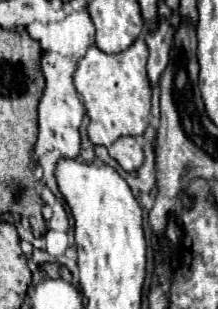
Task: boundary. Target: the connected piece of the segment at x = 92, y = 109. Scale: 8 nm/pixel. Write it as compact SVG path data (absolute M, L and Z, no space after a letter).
M138 38L128 50L118 54L104 54L96 46L88 48L74 72L74 86L82 96L86 114L90 118L88 138L92 144L110 146L120 136L142 136L150 124L150 80L146 76L148 48Z

